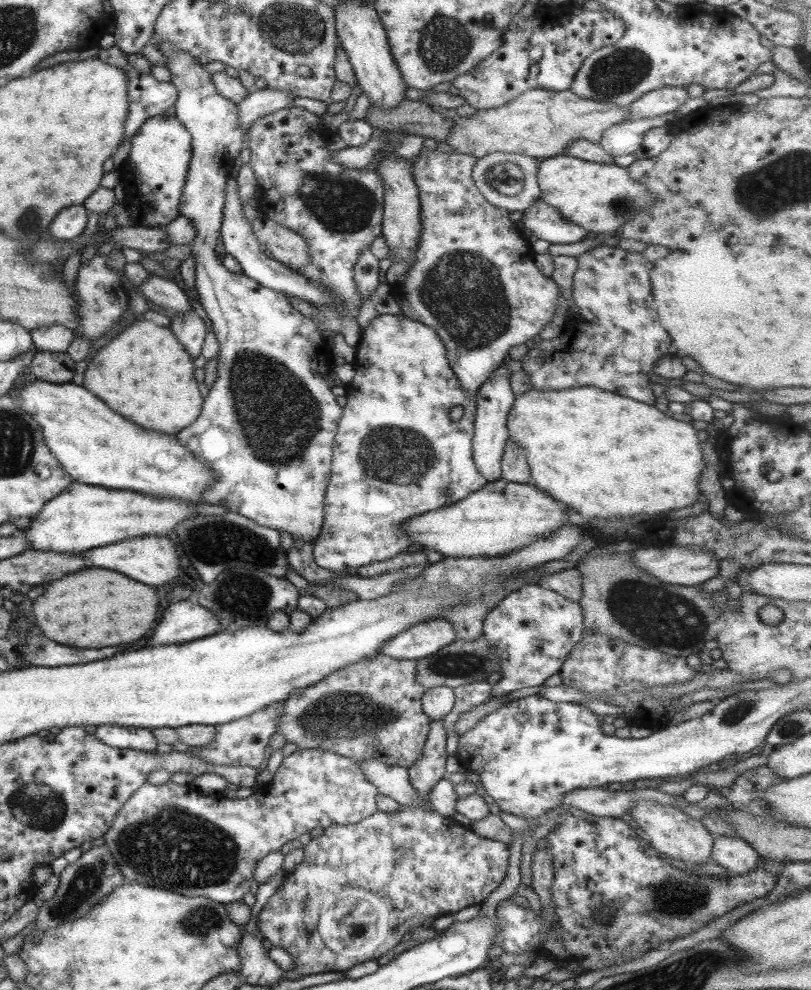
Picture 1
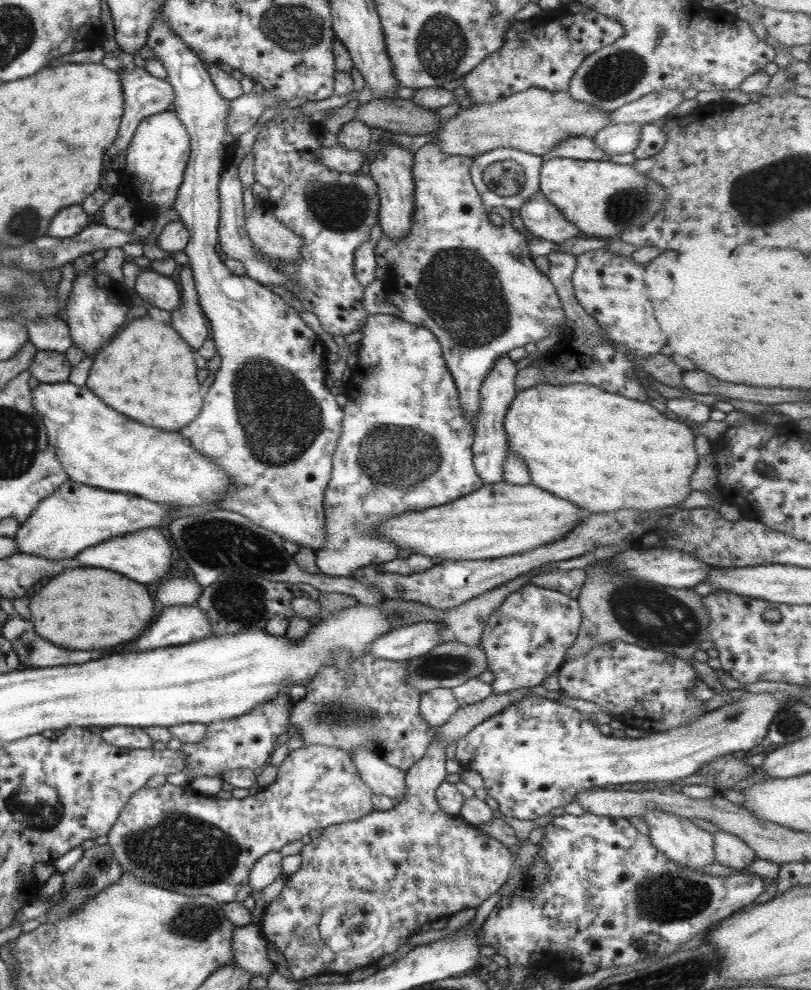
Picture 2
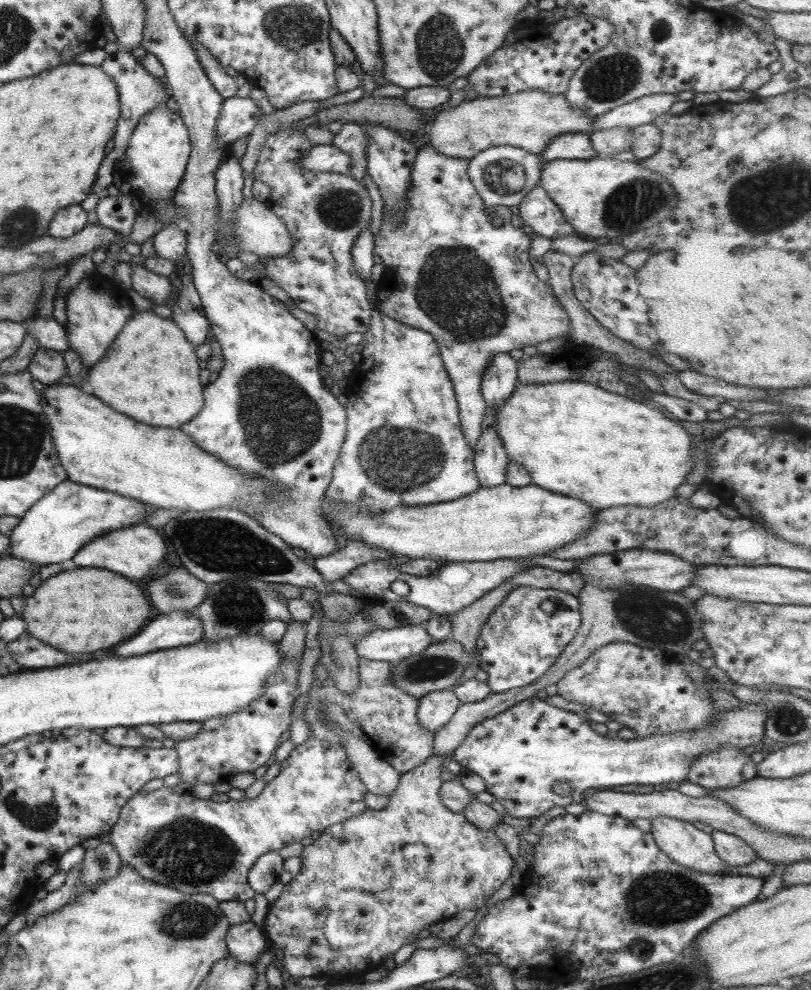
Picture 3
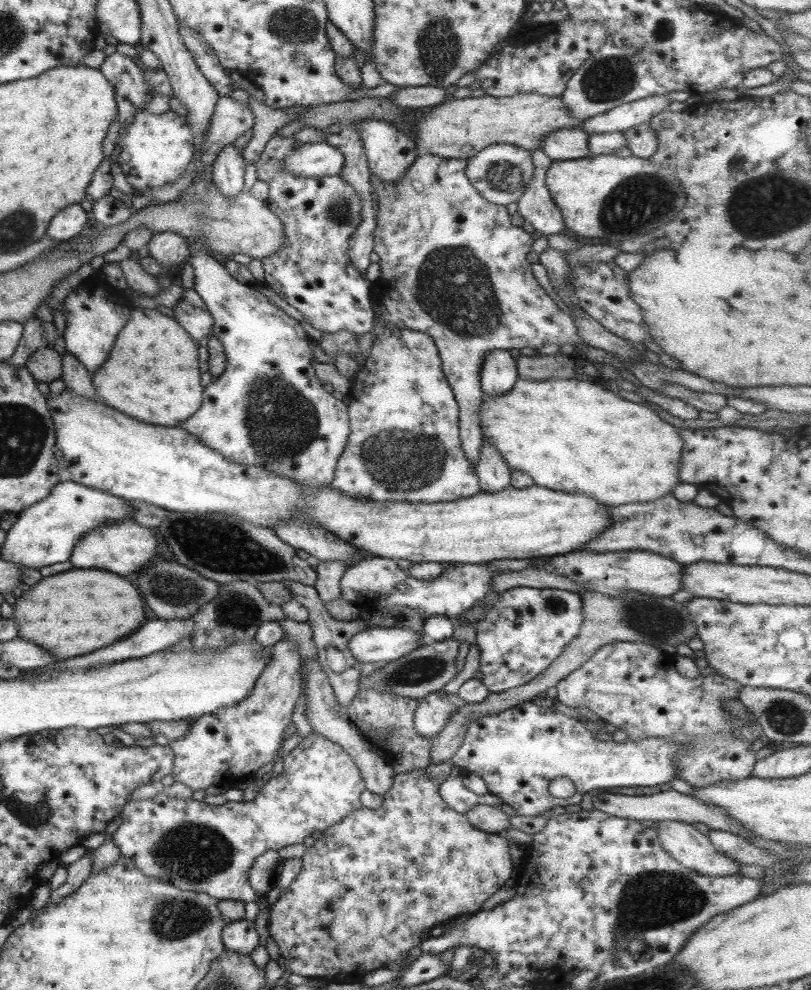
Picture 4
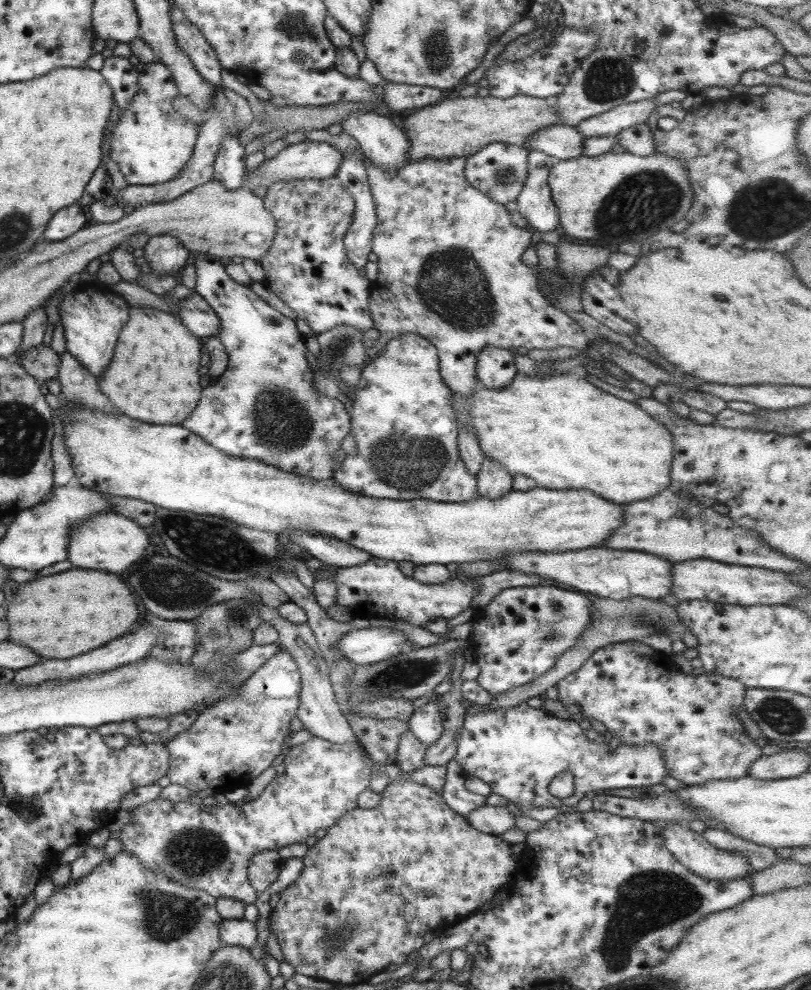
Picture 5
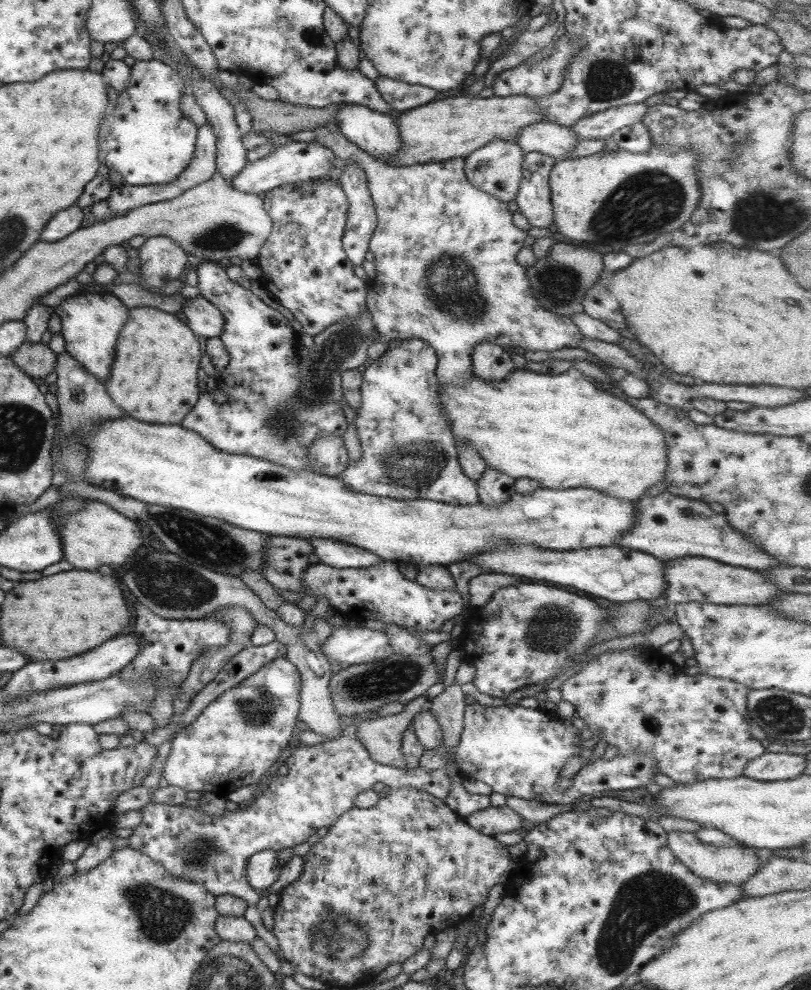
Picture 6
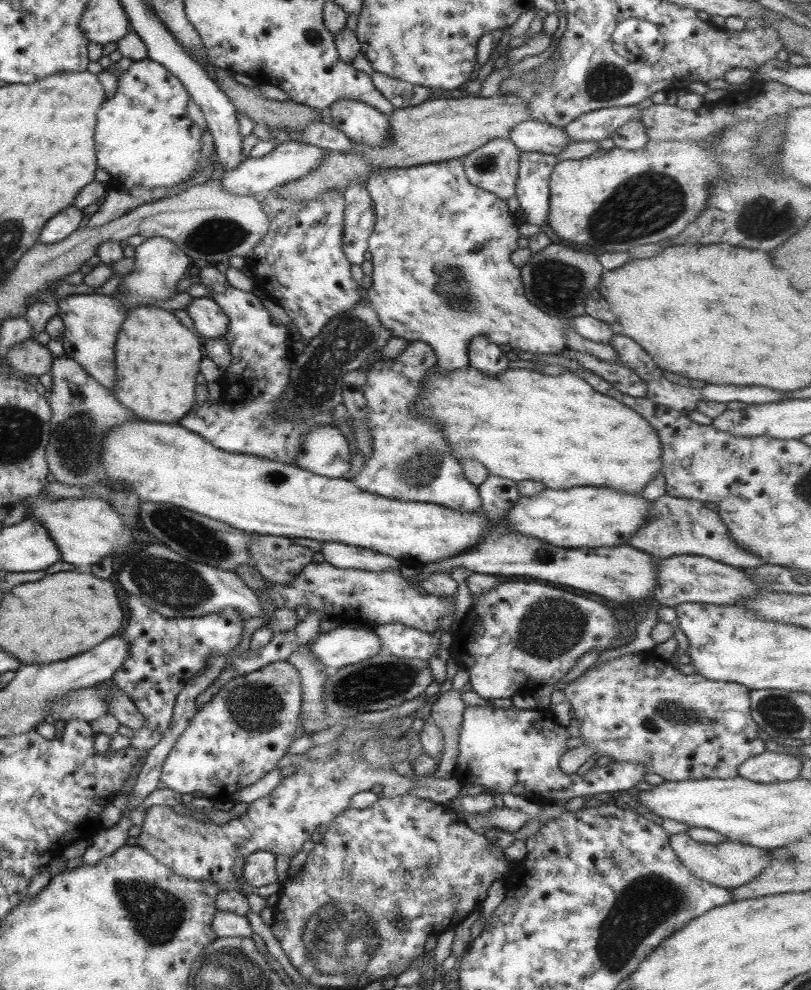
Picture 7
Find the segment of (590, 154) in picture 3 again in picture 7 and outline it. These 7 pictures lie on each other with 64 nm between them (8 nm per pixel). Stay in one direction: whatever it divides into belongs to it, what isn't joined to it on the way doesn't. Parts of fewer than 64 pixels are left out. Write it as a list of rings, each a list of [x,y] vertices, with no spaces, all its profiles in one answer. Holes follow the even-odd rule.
[[[527,119],[510,128],[508,139],[519,152],[539,152],[557,156],[568,140],[564,130]]]

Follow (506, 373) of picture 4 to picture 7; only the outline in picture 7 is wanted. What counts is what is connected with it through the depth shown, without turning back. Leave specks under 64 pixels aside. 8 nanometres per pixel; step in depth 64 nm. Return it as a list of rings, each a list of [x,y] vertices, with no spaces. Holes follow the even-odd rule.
[[[475,335],[471,338],[466,355],[468,365],[487,376],[494,377],[507,370],[509,359],[506,354],[486,336]]]

